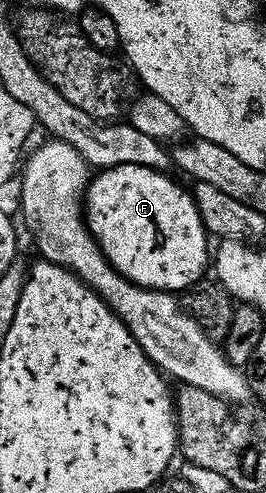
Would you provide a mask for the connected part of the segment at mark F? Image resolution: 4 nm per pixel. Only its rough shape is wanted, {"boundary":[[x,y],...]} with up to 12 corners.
{"boundary":[[133,163],[95,172],[84,216],[145,289],[203,280],[191,190]]}

